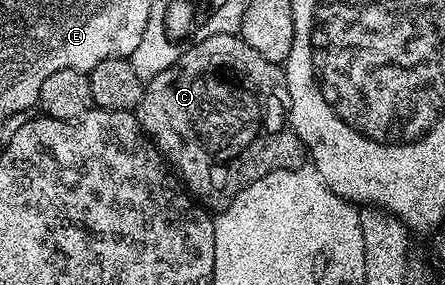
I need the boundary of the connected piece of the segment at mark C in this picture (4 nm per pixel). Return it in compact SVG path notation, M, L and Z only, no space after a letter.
M219 33L195 42L169 70L146 81L141 102L133 111L151 143L181 177L186 191L208 209L222 210L241 189L257 182L257 178L265 178L265 174L277 170L302 168L309 157L301 138L291 129L285 111L289 104L286 71L261 58L261 54L237 34Z

